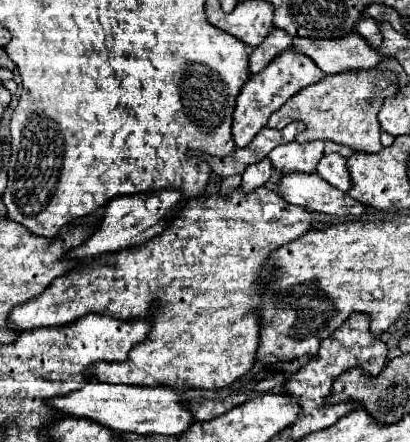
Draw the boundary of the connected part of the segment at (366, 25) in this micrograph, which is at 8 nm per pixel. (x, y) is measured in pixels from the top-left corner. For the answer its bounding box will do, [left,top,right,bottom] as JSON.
[357,17,381,47]

